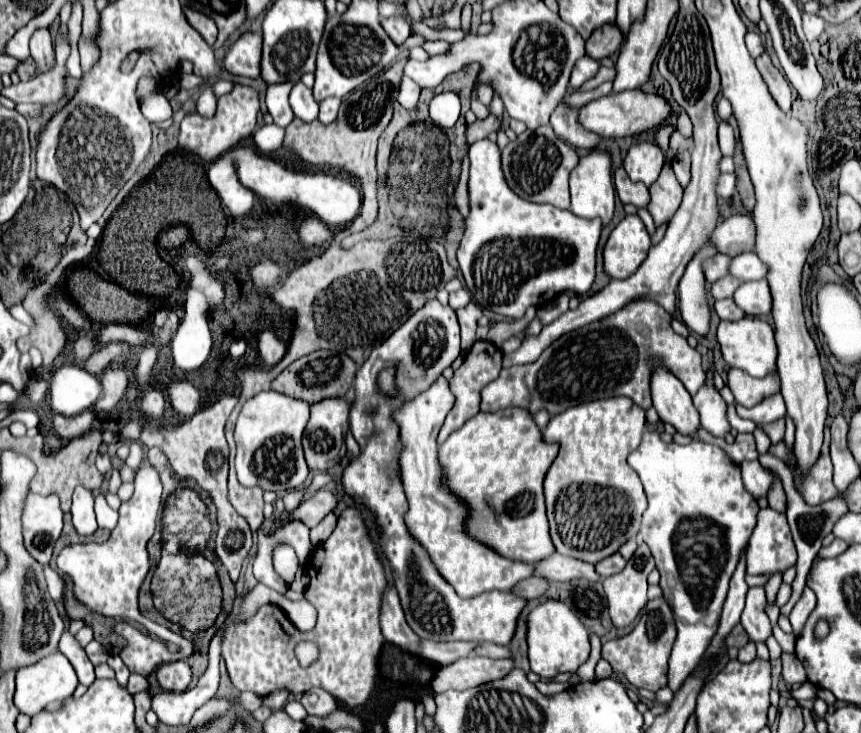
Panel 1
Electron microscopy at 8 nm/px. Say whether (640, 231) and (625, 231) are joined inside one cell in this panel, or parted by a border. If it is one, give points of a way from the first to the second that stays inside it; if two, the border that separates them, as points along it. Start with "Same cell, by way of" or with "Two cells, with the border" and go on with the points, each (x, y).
Same cell, by way of (634, 238)

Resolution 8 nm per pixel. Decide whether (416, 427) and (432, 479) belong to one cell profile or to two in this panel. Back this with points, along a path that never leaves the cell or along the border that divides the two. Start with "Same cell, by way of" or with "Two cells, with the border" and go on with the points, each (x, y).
Same cell, by way of (429, 457)

